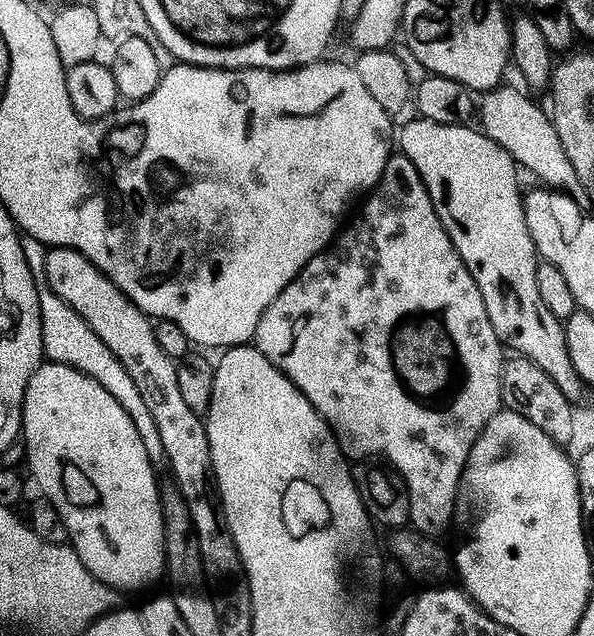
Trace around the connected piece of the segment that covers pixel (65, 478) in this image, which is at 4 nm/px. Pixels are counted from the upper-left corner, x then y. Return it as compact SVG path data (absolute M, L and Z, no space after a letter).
M54 361L39 365L37 371L28 379L22 396L20 437L23 442L26 440L26 461L30 464L30 473L34 476L35 483L42 488L41 496L50 501L52 507L56 507L60 519L64 519L70 548L76 551L80 563L84 563L84 567L88 567L88 571L92 571L96 579L100 579L106 585L114 586L119 591L127 591L126 589L142 589L145 585L152 584L157 577L163 576L166 567L166 544L164 543L162 494L160 484L158 485L157 479L154 478L155 462L150 460L148 451L144 451L144 439L140 439L140 431L136 431L136 423L128 419L128 411L124 411L124 407L120 407L120 403L116 403L116 399L112 399L112 395L108 395L108 391L104 391L100 383L96 383L96 379Z

